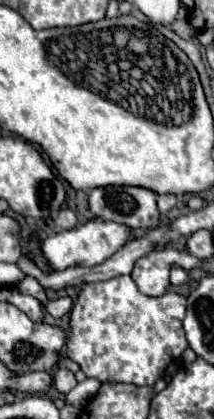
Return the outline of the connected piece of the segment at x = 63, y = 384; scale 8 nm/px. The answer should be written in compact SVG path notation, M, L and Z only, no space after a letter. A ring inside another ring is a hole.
M58 369L52 381L54 381L56 391L60 391L60 393L64 393L64 395L66 395L70 389L74 389L76 383L78 383L78 381L74 379L74 373L68 371L68 369Z

